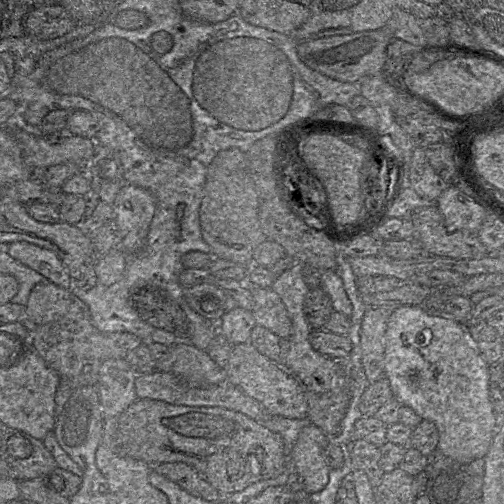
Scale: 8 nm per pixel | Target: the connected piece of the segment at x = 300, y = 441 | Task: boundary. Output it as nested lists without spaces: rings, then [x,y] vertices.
[[[310,424],[304,427],[293,446],[292,458],[297,474],[301,477],[301,486],[309,494],[321,491],[329,481],[330,468],[323,458],[323,449],[326,447],[330,437],[319,427]]]

